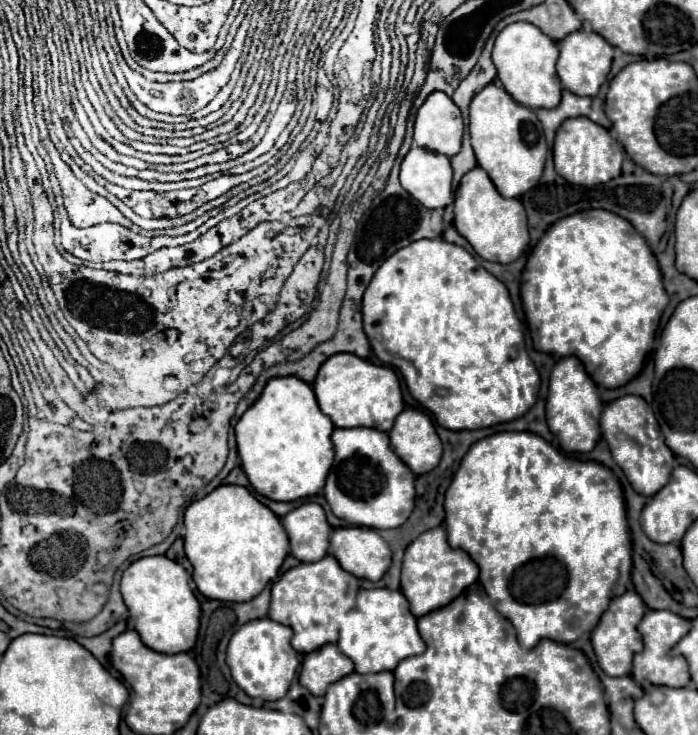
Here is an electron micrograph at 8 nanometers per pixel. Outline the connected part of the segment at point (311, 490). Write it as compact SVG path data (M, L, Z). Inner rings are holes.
M275 377L235 425L237 451L249 483L271 501L299 501L317 495L333 465L331 433L335 425L321 413L309 383L297 377Z

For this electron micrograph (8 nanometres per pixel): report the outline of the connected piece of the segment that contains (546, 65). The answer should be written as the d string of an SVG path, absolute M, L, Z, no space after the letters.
M513 23L507 25L495 39L493 47L493 63L497 67L497 77L505 91L523 107L541 109L541 107L557 107L561 101L561 81L555 73L557 63L557 43L541 33L531 23Z

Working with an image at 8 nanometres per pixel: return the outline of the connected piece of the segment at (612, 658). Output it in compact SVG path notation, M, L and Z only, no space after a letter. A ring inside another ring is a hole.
M627 591L621 597L615 597L601 617L599 625L591 633L591 645L597 655L597 663L603 669L605 675L609 677L621 677L621 675L631 675L631 661L633 655L643 649L641 633L637 631L637 623L645 615L645 603L635 591Z

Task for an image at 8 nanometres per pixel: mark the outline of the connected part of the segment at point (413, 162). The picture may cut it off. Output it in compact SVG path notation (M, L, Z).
M413 145L401 163L401 185L421 205L443 209L453 203L449 157Z

